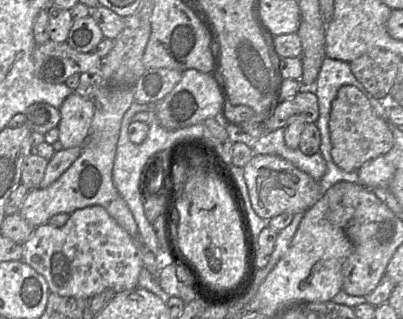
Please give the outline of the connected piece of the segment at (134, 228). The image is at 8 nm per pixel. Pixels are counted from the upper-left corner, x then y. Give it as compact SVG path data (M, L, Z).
M103 84L98 88L94 98L94 116L90 127L90 133L83 144L83 149L79 157L71 164L71 166L50 186L47 188L34 188L27 192L18 213L32 226L39 226L47 223L49 218L58 213L71 214L77 209L88 206L100 205L108 214L121 226L140 247L140 257L145 267L158 279L158 273L161 270L161 262L166 259L158 259L148 248L146 248L141 239L138 226L134 217L118 190L116 189L112 179L112 168L116 154L116 146L120 132L120 124L125 112L134 102L134 86L133 87L111 87Z

